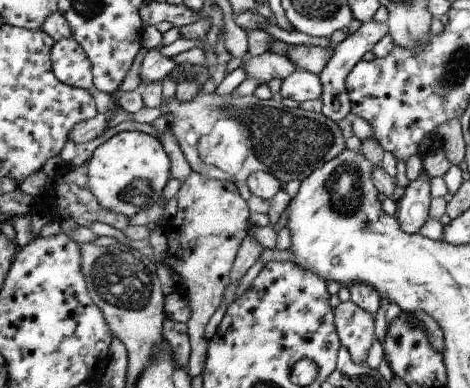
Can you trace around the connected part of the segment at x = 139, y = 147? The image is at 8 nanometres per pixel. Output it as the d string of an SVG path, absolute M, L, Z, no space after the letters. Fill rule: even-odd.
M121 131L105 141L91 155L87 162L87 187L101 207L121 213L125 217L134 217L139 211L153 207L161 198L164 188L170 181L171 163L158 139L143 131Z

